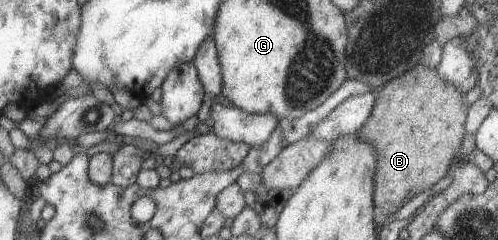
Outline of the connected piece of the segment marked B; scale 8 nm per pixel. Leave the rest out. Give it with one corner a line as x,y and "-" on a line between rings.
421,63
385,83
376,90
375,104
367,122
358,132
358,136
369,141
377,153
376,175
374,178
374,206
378,213
390,215
400,210
415,195
431,188
448,173
450,164
457,159
463,136
464,124
469,106
463,99
465,93
439,76
437,68

